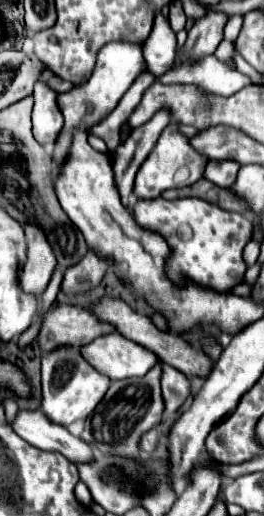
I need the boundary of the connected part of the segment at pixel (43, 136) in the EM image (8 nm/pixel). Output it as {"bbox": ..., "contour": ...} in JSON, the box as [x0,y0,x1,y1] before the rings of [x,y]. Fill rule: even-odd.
{"bbox":[33,85,63,145],"contour":[[[37,85],[33,91],[33,135],[41,145],[53,145],[59,129],[63,127],[63,115],[57,107],[57,95],[45,95],[47,87]]]}

